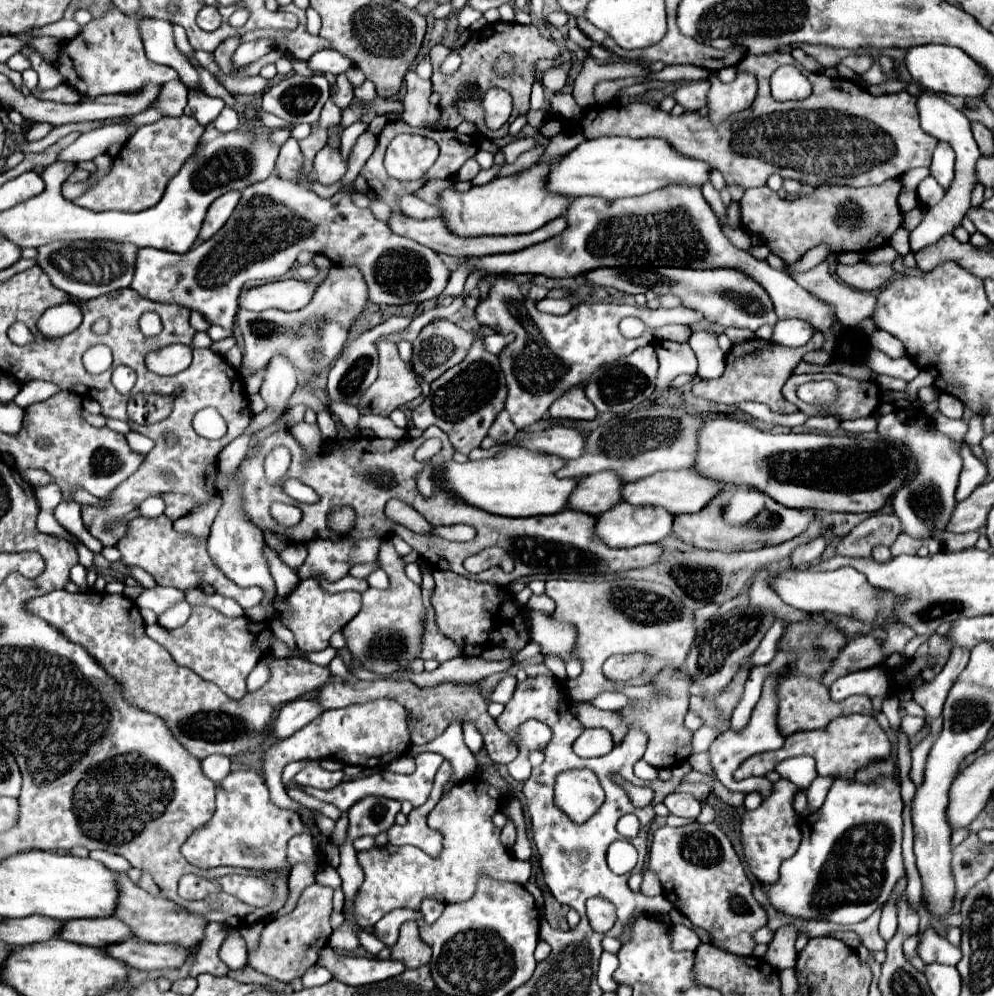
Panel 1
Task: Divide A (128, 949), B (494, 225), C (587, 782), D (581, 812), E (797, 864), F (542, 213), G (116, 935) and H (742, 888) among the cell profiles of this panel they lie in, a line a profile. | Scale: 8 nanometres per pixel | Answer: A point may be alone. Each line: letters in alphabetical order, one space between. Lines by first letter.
A
B F
C D
E
G
H

